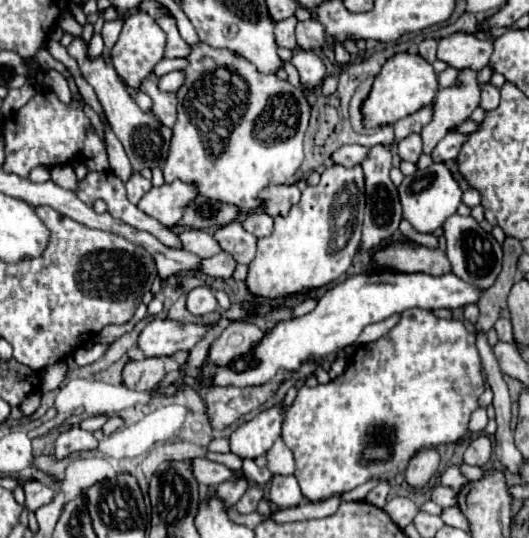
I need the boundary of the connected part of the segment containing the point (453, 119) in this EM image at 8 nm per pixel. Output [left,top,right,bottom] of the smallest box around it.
[421,70,481,154]

